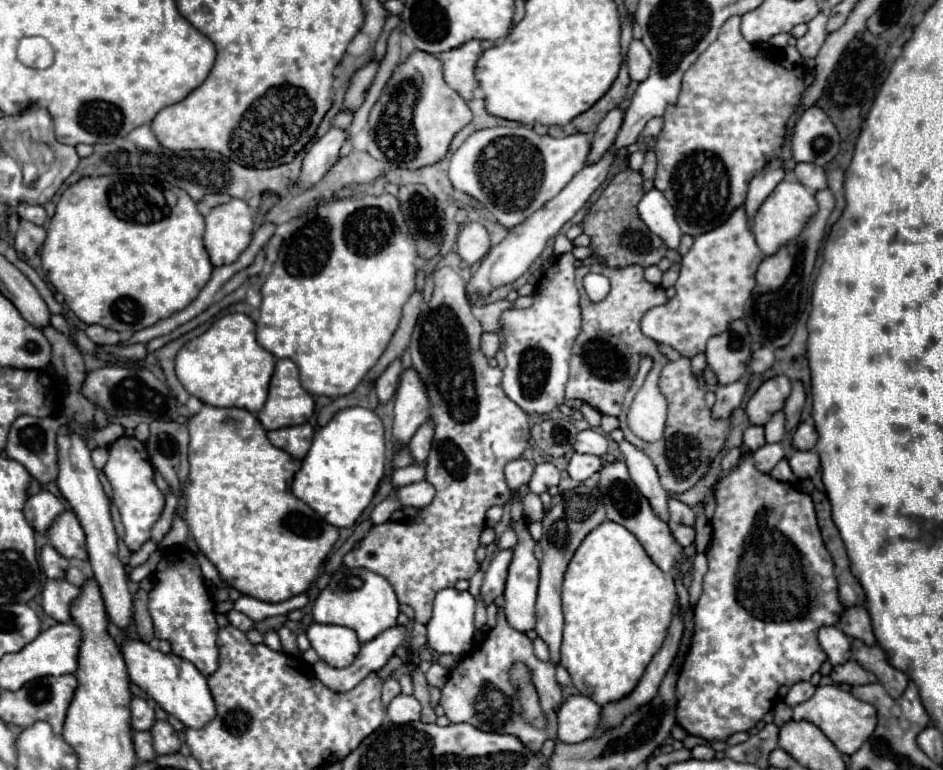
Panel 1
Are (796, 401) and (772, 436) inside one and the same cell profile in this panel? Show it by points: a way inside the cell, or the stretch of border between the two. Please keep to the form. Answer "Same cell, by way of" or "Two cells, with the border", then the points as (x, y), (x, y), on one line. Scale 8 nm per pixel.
Two cells, with the border (783, 410), (785, 411), (786, 416), (785, 426), (787, 437)

